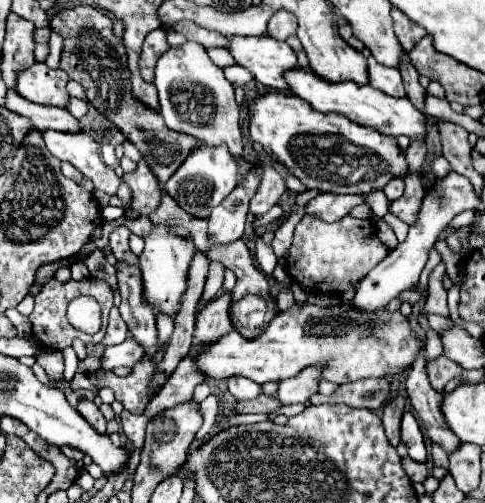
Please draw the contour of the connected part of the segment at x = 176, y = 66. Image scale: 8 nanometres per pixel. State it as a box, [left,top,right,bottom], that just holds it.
[156,41,246,161]

